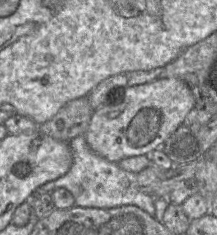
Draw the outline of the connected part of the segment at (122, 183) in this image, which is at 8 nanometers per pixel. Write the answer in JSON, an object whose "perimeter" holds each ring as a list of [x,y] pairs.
{"perimeter":[[[83,135],[71,139],[68,143],[72,152],[72,165],[69,171],[39,186],[35,194],[51,193],[55,189],[65,188],[73,195],[76,206],[108,209],[135,205],[155,218],[155,198],[151,194],[138,190],[137,173],[125,171],[118,166],[118,163],[108,161],[98,155],[90,148]]]}

